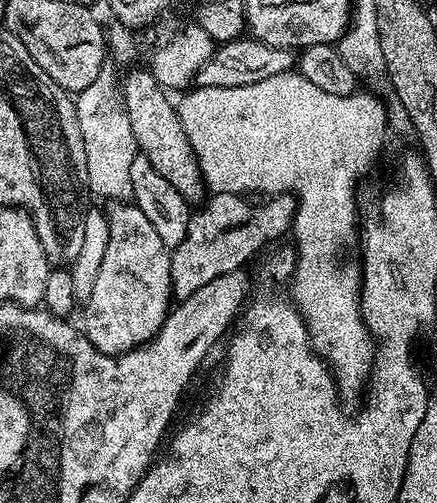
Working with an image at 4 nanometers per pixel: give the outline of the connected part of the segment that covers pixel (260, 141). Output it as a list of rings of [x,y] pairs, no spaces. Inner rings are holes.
[[[292,70],[277,74],[271,78],[264,78],[263,81],[254,82],[247,86],[211,86],[210,88],[194,87],[193,100],[189,100],[189,124],[197,124],[197,148],[199,152],[217,152],[217,184],[225,184],[229,176],[245,176],[245,180],[261,180],[261,194],[266,197],[292,194],[296,196],[297,218],[293,221],[291,236],[297,239],[297,265],[291,268],[291,280],[293,276],[292,303],[297,305],[298,312],[305,319],[305,329],[313,341],[313,351],[322,357],[329,365],[333,378],[342,397],[357,396],[366,391],[367,381],[373,370],[373,358],[375,355],[375,337],[370,334],[369,327],[365,322],[365,314],[361,311],[361,282],[363,272],[360,267],[353,264],[344,264],[341,261],[341,251],[359,236],[359,220],[357,224],[357,179],[368,170],[369,164],[377,160],[381,147],[385,144],[387,137],[387,114],[385,113],[385,102],[380,96],[373,95],[366,90],[358,90],[352,96],[340,96],[339,94],[327,94],[327,90],[319,90],[312,82],[307,82],[300,71]]]

